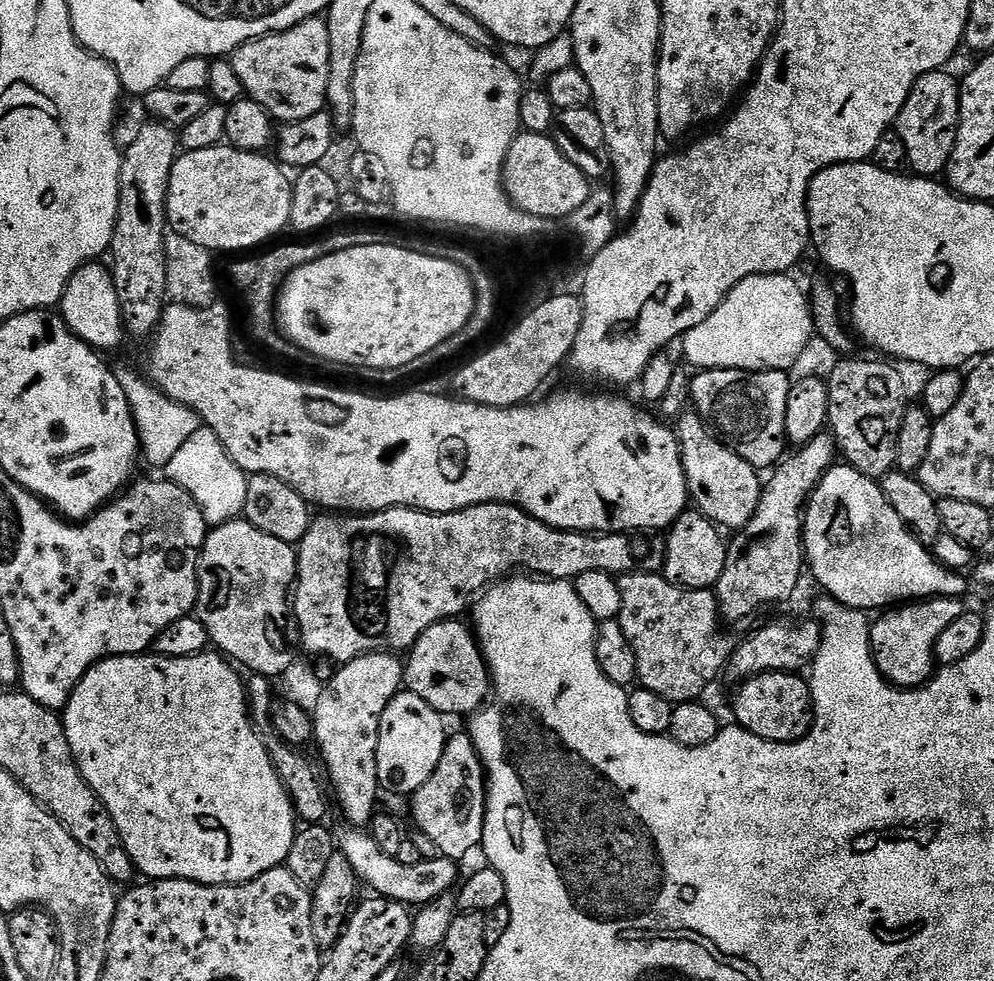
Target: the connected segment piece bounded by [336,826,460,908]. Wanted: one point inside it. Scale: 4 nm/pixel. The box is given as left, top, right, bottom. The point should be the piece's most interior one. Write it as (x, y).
(416, 886)

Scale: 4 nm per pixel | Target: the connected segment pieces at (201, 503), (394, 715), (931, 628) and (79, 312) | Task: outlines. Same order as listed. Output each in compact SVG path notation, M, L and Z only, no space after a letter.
M201 426L183 443L178 454L171 458L162 472L171 483L177 484L182 491L190 494L190 498L194 498L194 502L202 510L204 521L209 526L225 524L237 519L243 513L249 473L243 472L232 461L230 454L222 446L218 434L214 434L214 430Z
M407 690L396 693L390 706L382 710L378 726L378 778L385 793L411 797L426 782L426 778L438 770L446 739L444 724L445 717L436 712L430 702L422 702L418 694Z
M934 596L930 600L905 602L885 611L870 628L872 657L876 668L889 684L898 688L919 688L934 675L938 634L966 611L963 599L955 596Z
M103 263L83 264L70 278L64 297L58 305L68 329L82 342L97 350L116 348L126 340L124 320L120 316L118 294L114 290L111 271Z

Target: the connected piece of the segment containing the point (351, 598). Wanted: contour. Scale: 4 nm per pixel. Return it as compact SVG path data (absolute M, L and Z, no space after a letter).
M476 504L473 508L464 508L461 512L420 512L416 508L388 508L385 512L367 514L320 514L312 521L296 548L296 583L290 597L290 608L294 613L294 623L298 629L298 640L313 658L323 658L337 665L350 662L354 658L366 655L367 652L396 650L401 644L404 650L411 650L414 642L430 626L440 620L460 618L464 611L473 607L474 601L489 586L503 581L517 570L527 570L540 578L549 580L567 580L575 582L582 574L590 570L602 570L602 574L621 577L635 569L638 564L638 552L632 549L627 535L618 532L593 534L591 532L564 532L561 528L546 526L538 518L523 512L515 504Z

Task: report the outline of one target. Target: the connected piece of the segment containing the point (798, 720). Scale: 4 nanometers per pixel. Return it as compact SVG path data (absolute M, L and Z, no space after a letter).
M764 672L753 680L745 680L735 689L736 701L732 704L735 723L770 742L792 744L802 739L812 729L814 715L814 693L809 681L802 677L791 672Z

